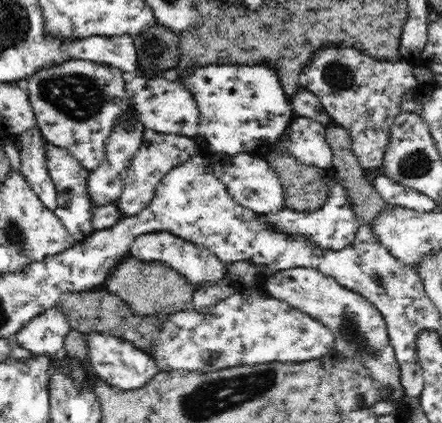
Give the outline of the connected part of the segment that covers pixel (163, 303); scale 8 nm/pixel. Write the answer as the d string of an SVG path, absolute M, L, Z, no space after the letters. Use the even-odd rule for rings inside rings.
M127 255L108 275L102 288L118 295L139 316L158 316L160 320L168 314L187 310L193 301L194 287L179 272L161 263L146 263Z

